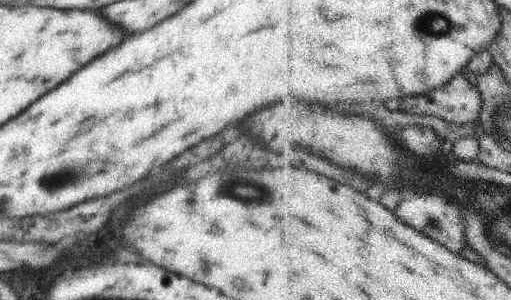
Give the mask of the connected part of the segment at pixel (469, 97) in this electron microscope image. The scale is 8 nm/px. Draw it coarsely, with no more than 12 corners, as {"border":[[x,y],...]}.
{"border":[[462,73],[442,89],[405,98],[402,110],[481,123],[479,86]]}

